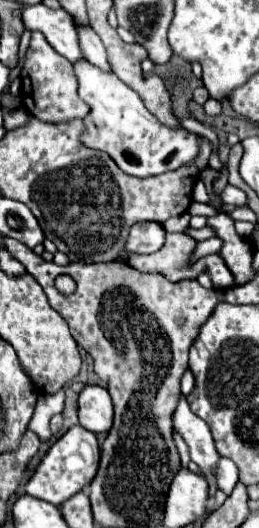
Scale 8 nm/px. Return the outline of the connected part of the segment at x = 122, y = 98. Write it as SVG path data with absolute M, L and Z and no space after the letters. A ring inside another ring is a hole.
M81 61L79 65L73 65L73 67L75 67L77 79L79 79L79 97L89 105L89 113L83 119L85 131L81 133L81 139L79 139L81 145L87 145L89 149L105 151L119 165L121 171L125 171L127 175L133 175L133 177L159 175L159 173L173 171L173 169L179 169L183 165L189 165L197 159L199 145L201 145L201 135L191 133L183 127L163 125L155 115L151 115L147 111L147 107L135 95L135 91L131 91L123 81L119 81L115 77L115 73L99 73L99 69L95 69L89 61Z

